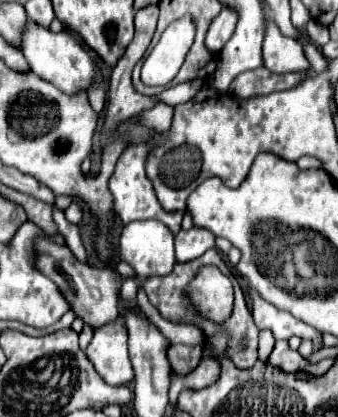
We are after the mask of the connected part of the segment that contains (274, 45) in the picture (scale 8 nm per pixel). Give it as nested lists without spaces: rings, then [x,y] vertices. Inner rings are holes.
[[[267,16],[265,26],[265,42],[263,42],[263,60],[265,68],[273,74],[281,72],[303,72],[309,70],[310,65],[303,54],[301,44],[295,38],[287,38],[281,34],[273,18]]]

